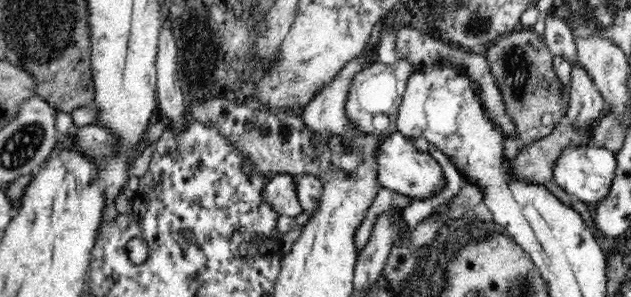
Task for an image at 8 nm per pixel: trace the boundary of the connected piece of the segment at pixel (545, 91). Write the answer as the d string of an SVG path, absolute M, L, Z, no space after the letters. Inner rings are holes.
M517 29L500 37L487 48L485 57L503 95L507 115L516 124L517 134L525 146L549 136L559 122L565 121L568 96L564 96L566 90L558 82L546 41L535 31Z

